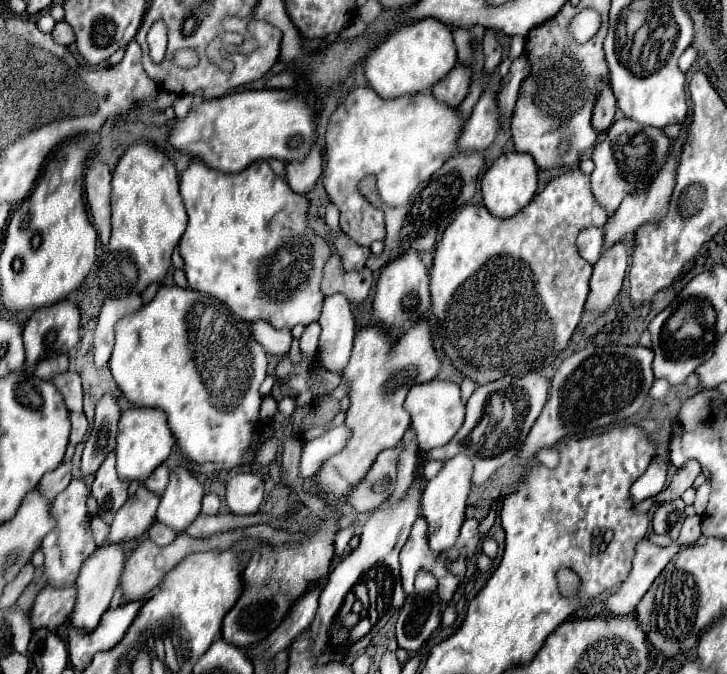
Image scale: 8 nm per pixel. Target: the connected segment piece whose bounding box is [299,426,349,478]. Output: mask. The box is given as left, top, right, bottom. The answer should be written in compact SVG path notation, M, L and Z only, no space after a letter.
M337 426L337 428L329 430L325 436L305 442L303 450L301 450L301 458L299 458L301 476L313 478L317 474L317 470L321 468L321 464L329 456L339 452L347 440L349 440L349 430L345 426Z

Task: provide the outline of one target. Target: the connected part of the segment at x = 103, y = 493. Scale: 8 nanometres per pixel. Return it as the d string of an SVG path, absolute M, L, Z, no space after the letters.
M111 452L105 458L105 462L101 464L101 468L97 470L95 482L93 482L93 490L91 490L91 494L99 502L99 516L107 524L111 524L115 512L125 504L127 488L129 488L129 482L123 482L123 480L117 478L115 452Z

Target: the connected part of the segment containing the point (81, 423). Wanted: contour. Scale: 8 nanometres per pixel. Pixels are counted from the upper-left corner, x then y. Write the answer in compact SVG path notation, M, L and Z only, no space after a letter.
M71 412L71 424L73 424L73 428L71 428L71 438L69 438L69 442L71 442L73 446L77 446L79 442L83 442L83 438L85 438L85 434L87 434L87 428L89 428L89 422L87 422L85 414Z

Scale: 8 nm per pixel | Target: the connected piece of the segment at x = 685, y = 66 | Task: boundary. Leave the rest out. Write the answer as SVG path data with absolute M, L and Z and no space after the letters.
M689 46L689 48L681 54L681 58L679 58L679 68L681 68L683 72L687 72L687 70L691 68L691 64L693 64L695 58L697 58L697 50L695 50L693 46Z

